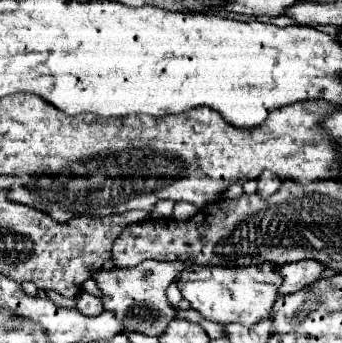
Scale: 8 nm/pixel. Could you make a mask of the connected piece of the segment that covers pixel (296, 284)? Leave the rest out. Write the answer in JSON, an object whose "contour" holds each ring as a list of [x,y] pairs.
{"contour":[[[297,261],[297,263],[287,263],[287,265],[281,265],[277,267],[275,271],[281,275],[283,283],[281,287],[277,289],[279,295],[291,295],[291,293],[297,293],[301,291],[303,287],[315,283],[317,279],[321,279],[321,273],[323,273],[323,265],[317,263],[317,261]]]}

